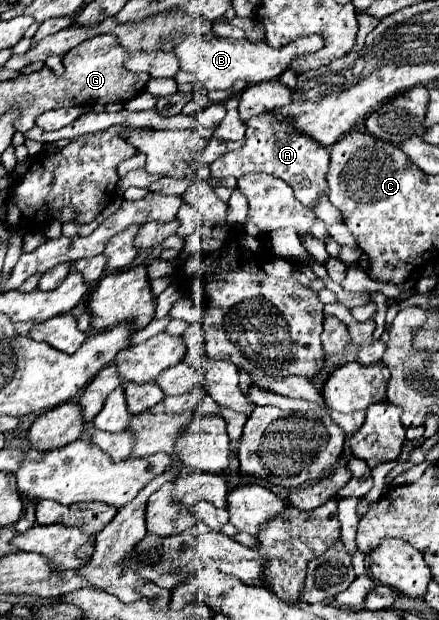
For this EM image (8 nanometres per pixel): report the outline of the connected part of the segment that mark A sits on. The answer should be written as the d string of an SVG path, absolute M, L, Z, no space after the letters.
M272 112L258 114L246 122L246 144L240 150L228 152L220 156L216 162L210 164L210 172L214 178L224 178L223 186L226 188L237 187L237 179L250 172L266 172L280 180L284 180L292 190L294 196L312 208L316 218L324 224L342 222L342 214L332 206L328 200L328 186L326 186L326 172L328 172L328 150L310 138L296 134L286 122L278 122Z

